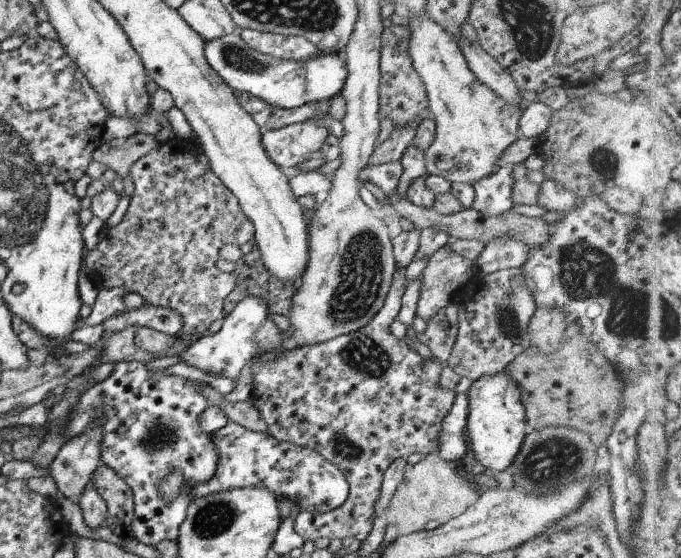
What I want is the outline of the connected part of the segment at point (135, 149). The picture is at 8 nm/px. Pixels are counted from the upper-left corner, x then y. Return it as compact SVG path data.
M145 133L129 135L120 143L109 148L108 143L101 142L93 151L92 160L114 170L121 180L130 174L129 169L133 162L159 146L155 136Z

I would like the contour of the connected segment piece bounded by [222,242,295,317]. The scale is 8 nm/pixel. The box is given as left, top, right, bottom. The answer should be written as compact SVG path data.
M255 242L251 251L242 254L235 262L231 274L235 276L236 287L224 298L222 311L226 317L232 308L246 297L257 297L266 304L269 314L286 316L295 288L289 281L280 281L262 263Z

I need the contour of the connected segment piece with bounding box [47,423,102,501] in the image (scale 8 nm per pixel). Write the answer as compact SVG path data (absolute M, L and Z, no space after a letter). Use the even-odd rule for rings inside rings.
M94 423L77 436L69 439L57 451L55 458L48 464L48 474L56 484L56 490L64 498L76 501L92 472L100 462L102 430Z

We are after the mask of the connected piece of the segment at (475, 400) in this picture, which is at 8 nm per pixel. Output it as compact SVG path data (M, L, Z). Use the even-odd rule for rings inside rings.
M501 371L489 376L480 376L472 381L465 394L468 404L466 416L468 446L471 446L469 458L474 458L485 466L488 474L505 470L517 454L528 431L517 383L510 381L509 375Z

